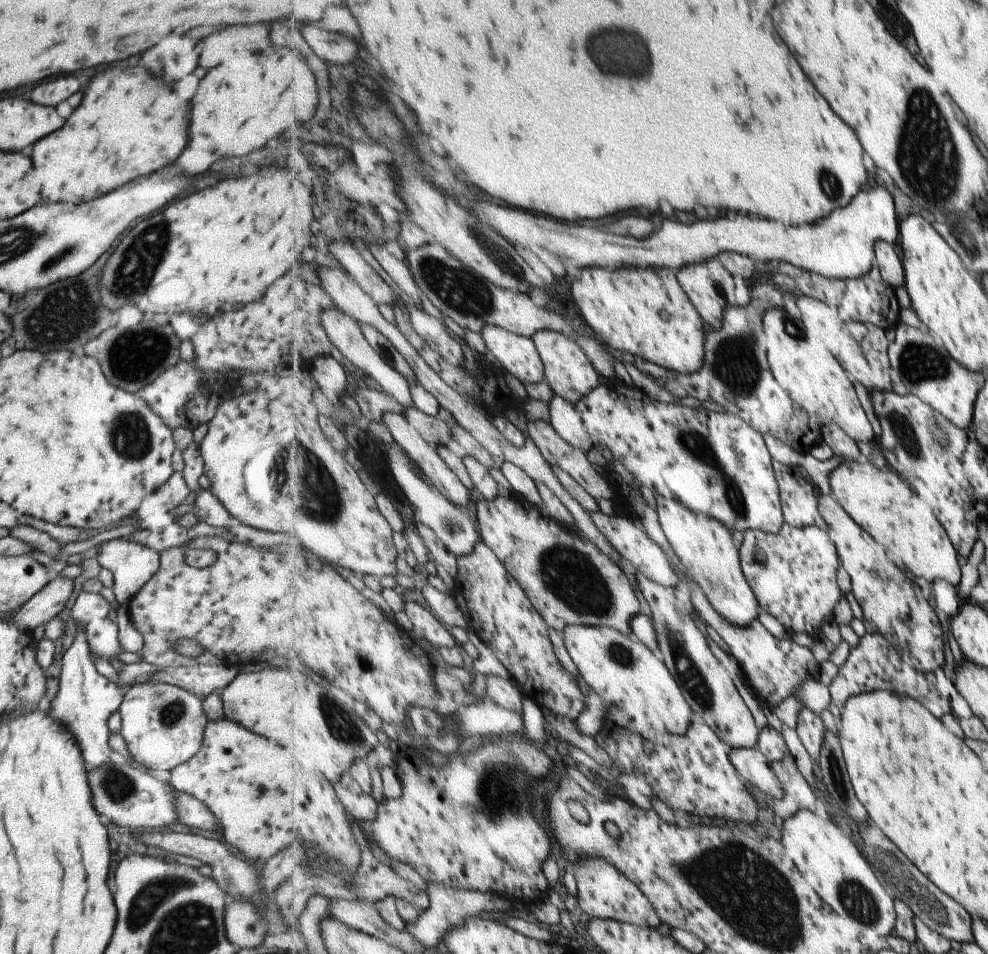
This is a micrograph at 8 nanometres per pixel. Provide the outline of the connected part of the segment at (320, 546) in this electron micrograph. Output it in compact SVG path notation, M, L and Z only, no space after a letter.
M284 370L278 373L271 373L268 380L262 380L250 392L244 392L239 397L223 399L213 413L212 419L206 424L205 436L200 440L198 453L203 461L203 476L209 482L208 491L219 501L219 504L226 508L233 521L237 521L248 527L255 527L270 533L281 533L286 538L286 542L293 544L303 544L307 550L312 550L314 554L319 554L323 560L329 560L331 564L350 569L354 573L373 574L373 576L391 576L397 573L397 548L393 542L393 530L385 516L379 512L375 496L367 490L363 484L359 472L349 464L342 452L339 452L332 441L328 439L320 423L319 408L316 403L316 387L306 377L304 370Z

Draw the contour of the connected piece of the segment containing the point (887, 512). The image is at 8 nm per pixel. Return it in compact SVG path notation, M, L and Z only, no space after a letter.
M868 461L841 463L830 476L832 494L839 504L854 518L869 534L875 537L891 555L907 570L910 570L919 580L925 578L930 584L936 580L944 580L957 586L959 582L959 566L957 566L956 550L944 524L935 516L934 510L912 489L911 485L891 467L875 468Z

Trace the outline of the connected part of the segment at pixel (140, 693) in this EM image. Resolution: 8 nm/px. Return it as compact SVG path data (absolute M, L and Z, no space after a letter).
M159 681L127 688L116 711L120 716L119 733L132 756L131 764L167 772L189 760L200 747L207 723L201 702L196 694Z

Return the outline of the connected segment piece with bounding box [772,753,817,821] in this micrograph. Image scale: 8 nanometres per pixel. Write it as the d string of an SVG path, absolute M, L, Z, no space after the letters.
M789 753L782 761L773 762L772 767L786 792L785 798L779 800L779 816L783 816L786 821L801 809L815 812L817 796L809 782L803 778L801 770L797 768L795 758Z

